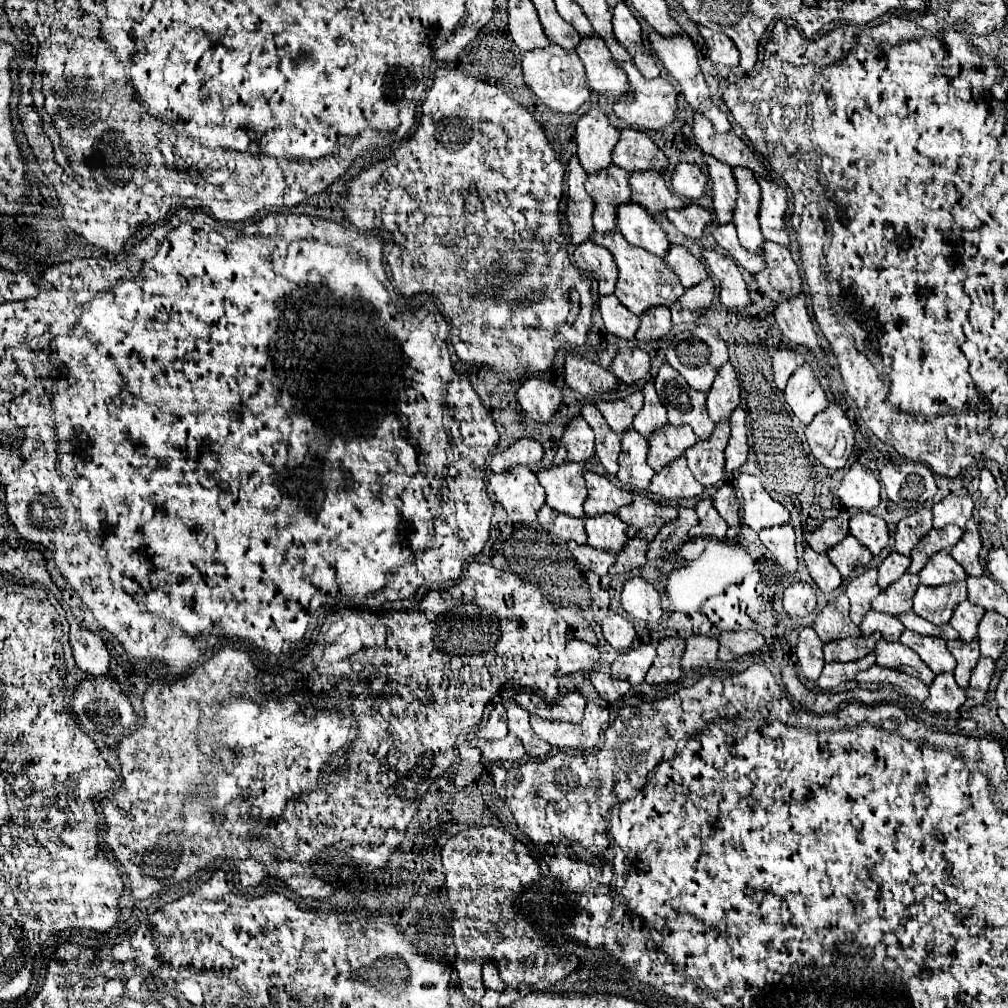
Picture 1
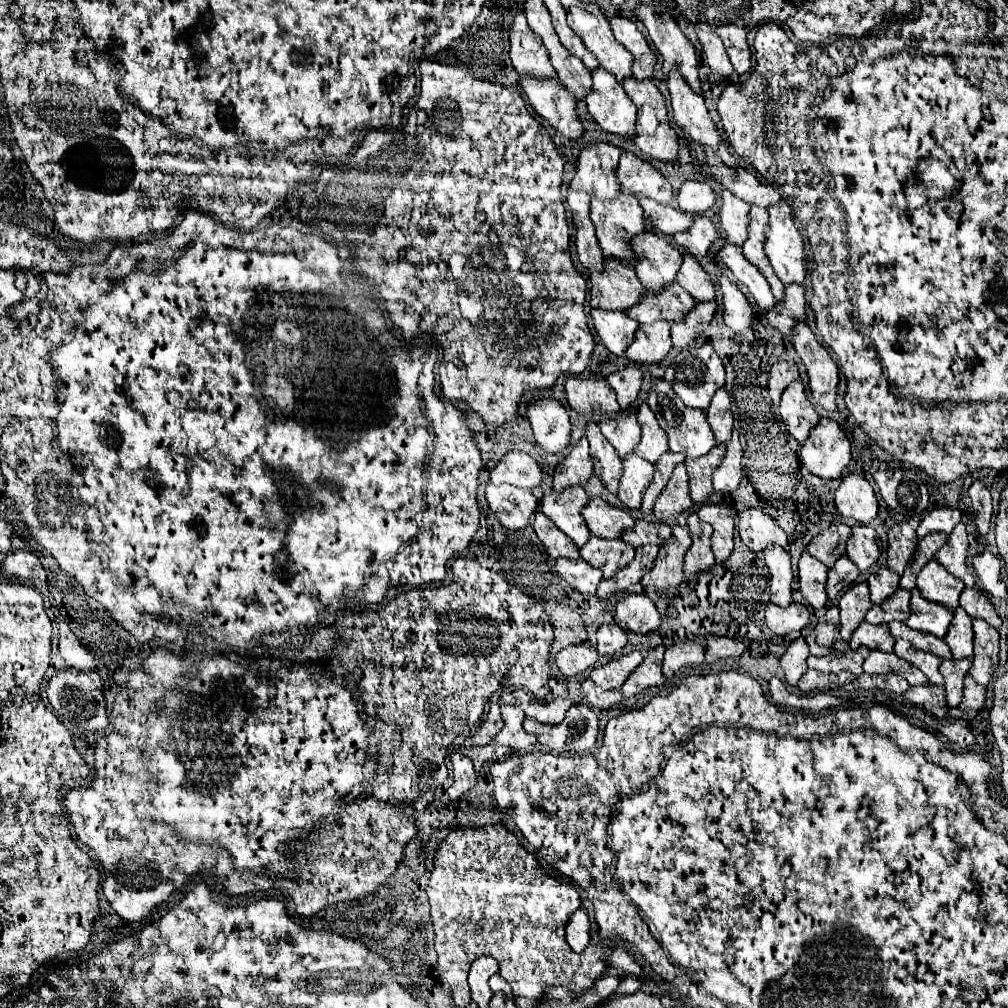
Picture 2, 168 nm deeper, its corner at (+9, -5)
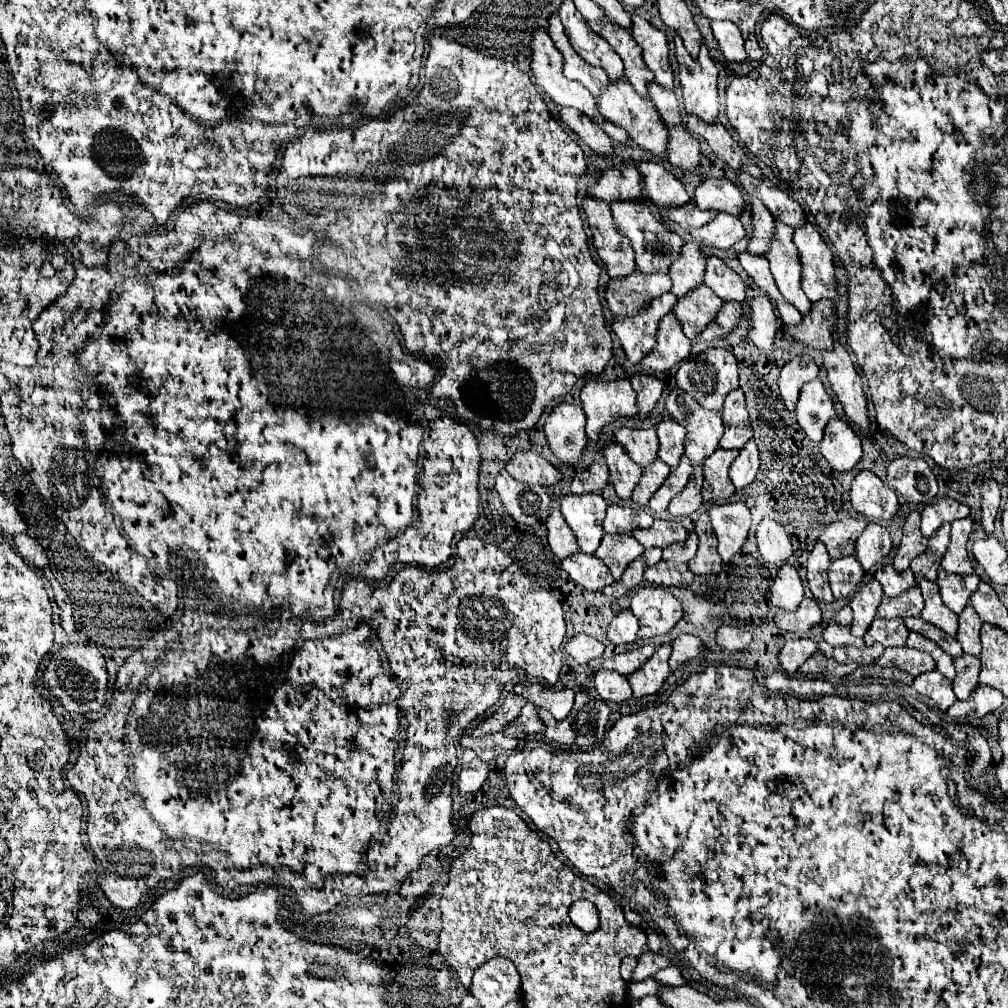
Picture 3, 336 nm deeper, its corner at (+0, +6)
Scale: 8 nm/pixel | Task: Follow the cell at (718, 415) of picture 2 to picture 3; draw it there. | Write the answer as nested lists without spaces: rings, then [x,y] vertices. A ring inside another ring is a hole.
[[[735,389],[727,395],[723,405],[723,425],[725,433],[719,441],[721,449],[743,449],[745,443],[753,437],[751,427],[747,427],[747,409],[741,389]]]

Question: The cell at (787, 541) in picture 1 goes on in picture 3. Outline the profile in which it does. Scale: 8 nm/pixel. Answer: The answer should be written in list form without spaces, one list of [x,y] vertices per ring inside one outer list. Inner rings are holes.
[[[781,567],[773,585],[771,585],[771,603],[773,609],[795,611],[803,601],[803,583],[795,567]]]

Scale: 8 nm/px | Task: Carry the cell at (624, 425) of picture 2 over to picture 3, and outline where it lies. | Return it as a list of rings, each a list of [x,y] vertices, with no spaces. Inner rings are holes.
[[[621,427],[617,433],[617,443],[627,451],[627,455],[641,467],[651,465],[657,459],[657,433],[653,427],[649,429],[627,429]]]

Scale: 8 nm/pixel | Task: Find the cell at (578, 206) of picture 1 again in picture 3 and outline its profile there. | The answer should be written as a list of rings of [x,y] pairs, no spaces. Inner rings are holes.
[[[593,197],[583,199],[583,209],[587,213],[589,229],[593,231],[593,245],[603,259],[609,277],[623,279],[629,273],[637,271],[635,253],[629,245],[629,239],[619,233],[613,223],[611,209],[605,201],[597,201]],[[621,243],[621,247],[619,247]]]

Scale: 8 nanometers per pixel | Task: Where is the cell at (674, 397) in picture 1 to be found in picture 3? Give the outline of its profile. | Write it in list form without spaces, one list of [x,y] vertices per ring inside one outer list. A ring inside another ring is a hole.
[[[671,389],[665,407],[669,417],[687,429],[685,455],[691,465],[703,463],[703,459],[719,447],[719,439],[723,437],[721,415],[703,409],[693,397],[689,397],[689,393],[683,393],[681,389]]]

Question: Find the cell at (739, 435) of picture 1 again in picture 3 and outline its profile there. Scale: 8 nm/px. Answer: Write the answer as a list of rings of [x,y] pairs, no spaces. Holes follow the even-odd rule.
[[[751,439],[743,451],[739,451],[737,459],[733,461],[731,465],[731,481],[735,485],[737,491],[741,491],[743,487],[751,485],[755,479],[757,479],[757,473],[759,473],[759,467],[761,467],[761,461],[759,461],[759,451],[757,451],[757,445],[755,441]]]

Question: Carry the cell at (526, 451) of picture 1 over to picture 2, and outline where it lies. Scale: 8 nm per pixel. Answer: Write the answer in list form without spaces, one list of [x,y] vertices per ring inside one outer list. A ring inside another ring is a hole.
[[[518,450],[506,452],[490,472],[492,484],[512,484],[518,488],[536,488],[540,484],[542,472],[536,460]]]

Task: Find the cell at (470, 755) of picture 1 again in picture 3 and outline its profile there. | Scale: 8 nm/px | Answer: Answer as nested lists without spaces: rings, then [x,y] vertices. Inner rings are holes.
[[[465,749],[459,767],[459,791],[463,795],[479,791],[487,781],[487,775],[489,775],[489,765],[483,763],[471,749]]]

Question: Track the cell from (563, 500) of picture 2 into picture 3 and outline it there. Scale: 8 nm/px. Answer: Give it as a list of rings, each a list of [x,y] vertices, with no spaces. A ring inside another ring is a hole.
[[[599,493],[589,495],[565,495],[561,501],[561,513],[567,525],[573,529],[583,553],[595,553],[603,537],[603,519],[607,503]]]

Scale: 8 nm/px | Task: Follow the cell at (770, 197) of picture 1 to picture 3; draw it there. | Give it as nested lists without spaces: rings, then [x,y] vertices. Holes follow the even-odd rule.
[[[811,223],[795,229],[793,241],[801,253],[803,263],[803,291],[811,303],[821,299],[839,301],[837,295],[837,275],[835,275],[835,261],[831,249],[819,239],[817,229]]]

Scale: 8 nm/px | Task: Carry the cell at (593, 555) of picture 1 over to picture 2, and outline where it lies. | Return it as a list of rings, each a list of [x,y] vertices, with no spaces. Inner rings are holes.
[[[582,558],[578,560],[556,560],[556,572],[578,592],[582,594],[596,594],[596,586],[602,580],[600,568],[592,568]]]

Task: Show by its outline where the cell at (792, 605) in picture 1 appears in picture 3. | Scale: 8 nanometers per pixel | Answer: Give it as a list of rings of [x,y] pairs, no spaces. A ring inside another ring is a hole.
[[[803,599],[803,603],[799,605],[797,611],[779,611],[775,615],[775,625],[783,631],[791,631],[791,633],[805,633],[809,631],[813,625],[821,623],[821,609],[817,605],[815,599]]]

